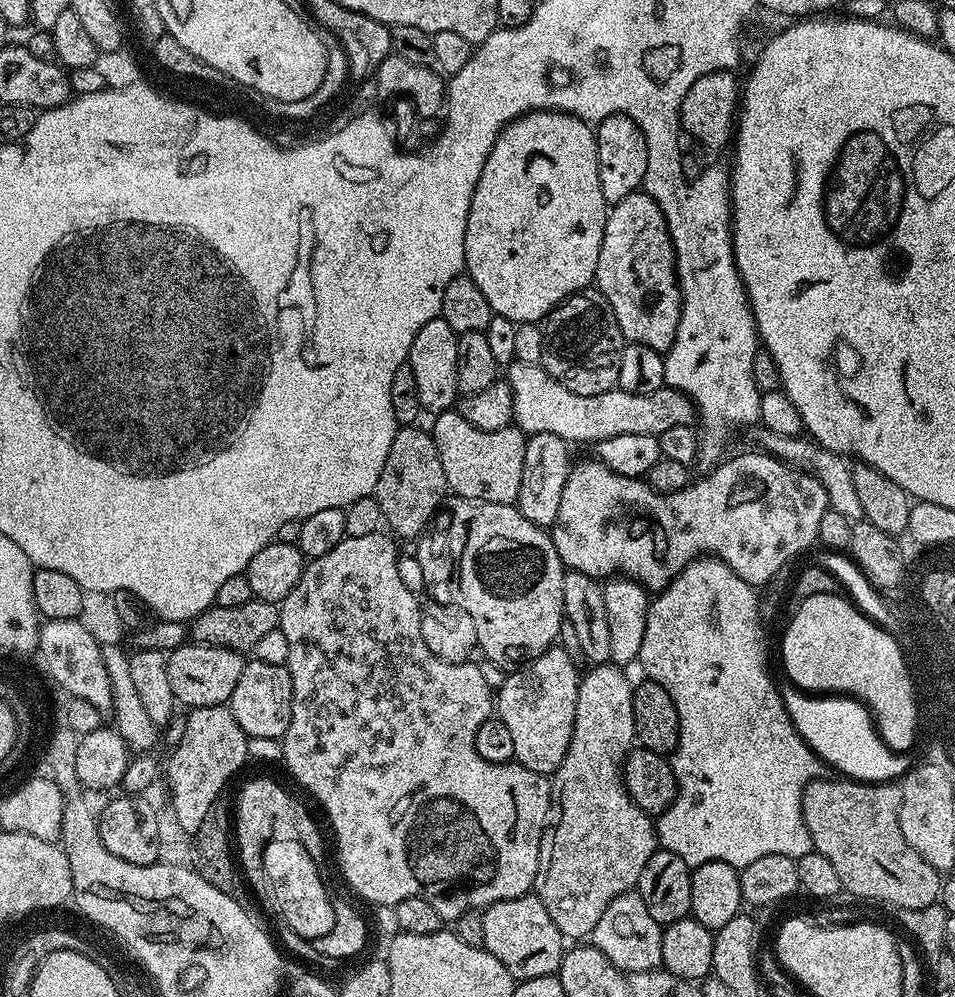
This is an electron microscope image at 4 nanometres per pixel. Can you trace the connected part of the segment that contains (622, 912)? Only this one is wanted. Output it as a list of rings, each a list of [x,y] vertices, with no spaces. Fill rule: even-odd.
[[[623,892],[619,900],[606,906],[602,918],[598,918],[598,926],[594,926],[590,937],[591,943],[614,966],[625,974],[633,972],[649,972],[662,965],[662,934],[664,928],[654,918],[650,918],[650,910],[646,910],[646,902],[632,898],[631,893]]]

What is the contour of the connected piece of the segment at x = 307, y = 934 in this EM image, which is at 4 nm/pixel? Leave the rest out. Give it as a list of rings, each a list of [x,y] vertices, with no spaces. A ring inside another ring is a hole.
[[[273,838],[264,848],[264,877],[268,879],[268,892],[276,899],[276,908],[285,920],[287,931],[298,934],[301,941],[323,941],[335,922],[333,897],[320,877],[321,865],[295,838]]]

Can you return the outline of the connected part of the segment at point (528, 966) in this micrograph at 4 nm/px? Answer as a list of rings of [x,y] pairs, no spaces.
[[[534,894],[506,898],[502,902],[489,904],[482,912],[482,938],[484,949],[511,974],[513,981],[554,976],[559,973],[560,963],[566,951],[566,938],[554,926],[554,918],[546,906]]]

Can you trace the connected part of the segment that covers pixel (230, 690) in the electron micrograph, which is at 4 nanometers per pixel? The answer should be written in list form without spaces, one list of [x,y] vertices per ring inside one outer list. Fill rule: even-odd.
[[[195,642],[180,644],[167,653],[167,657],[166,674],[170,677],[170,690],[174,690],[177,705],[184,707],[185,704],[185,709],[188,710],[202,706],[227,705],[234,694],[234,686],[238,686],[238,677],[242,675],[246,663],[245,657],[233,648],[219,648],[213,644],[197,644]]]

